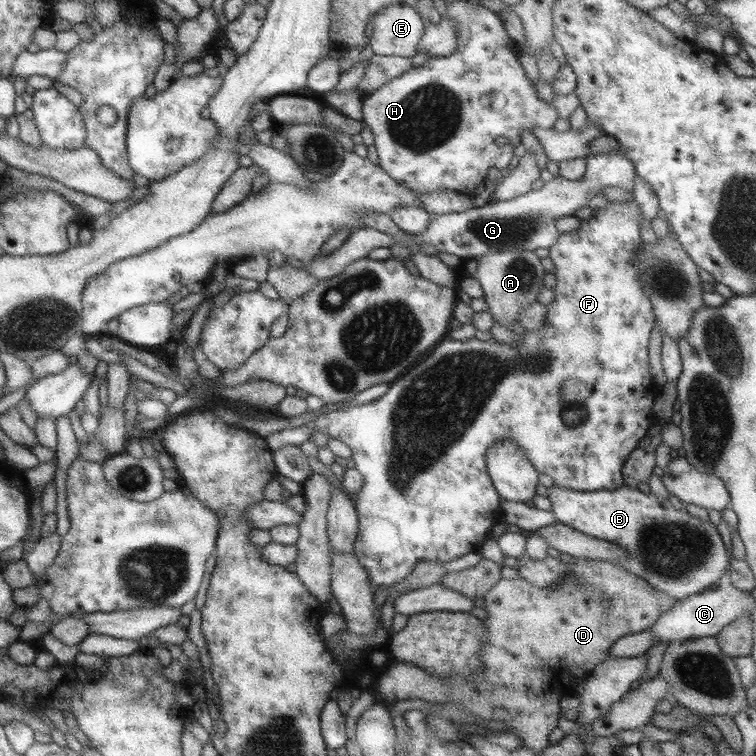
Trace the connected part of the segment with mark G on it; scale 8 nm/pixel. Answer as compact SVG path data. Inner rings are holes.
M622 148L604 154L590 155L586 158L586 173L580 180L565 180L558 176L544 184L540 190L531 190L528 194L512 200L495 200L464 212L430 213L429 227L420 234L413 234L412 240L420 246L430 244L438 252L454 254L464 261L478 260L490 253L509 249L550 250L561 235L557 220L563 216L574 215L575 210L586 206L588 200L602 193L606 187L624 189L624 186L634 181L636 177L634 166Z

